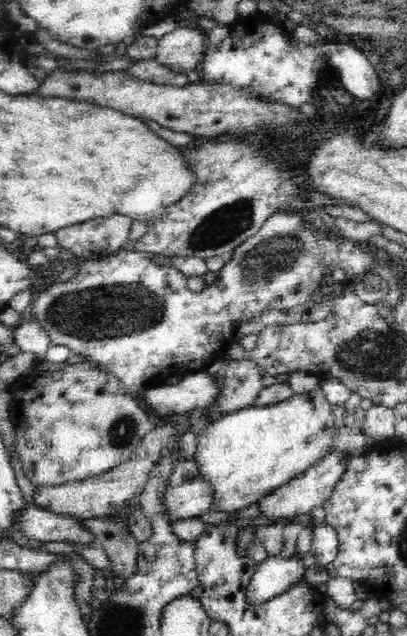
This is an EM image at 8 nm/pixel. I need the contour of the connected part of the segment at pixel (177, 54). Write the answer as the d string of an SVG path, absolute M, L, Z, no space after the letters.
M179 23L176 28L162 36L158 42L155 61L172 73L186 74L190 70L198 69L205 50L206 35L201 29L188 27Z

